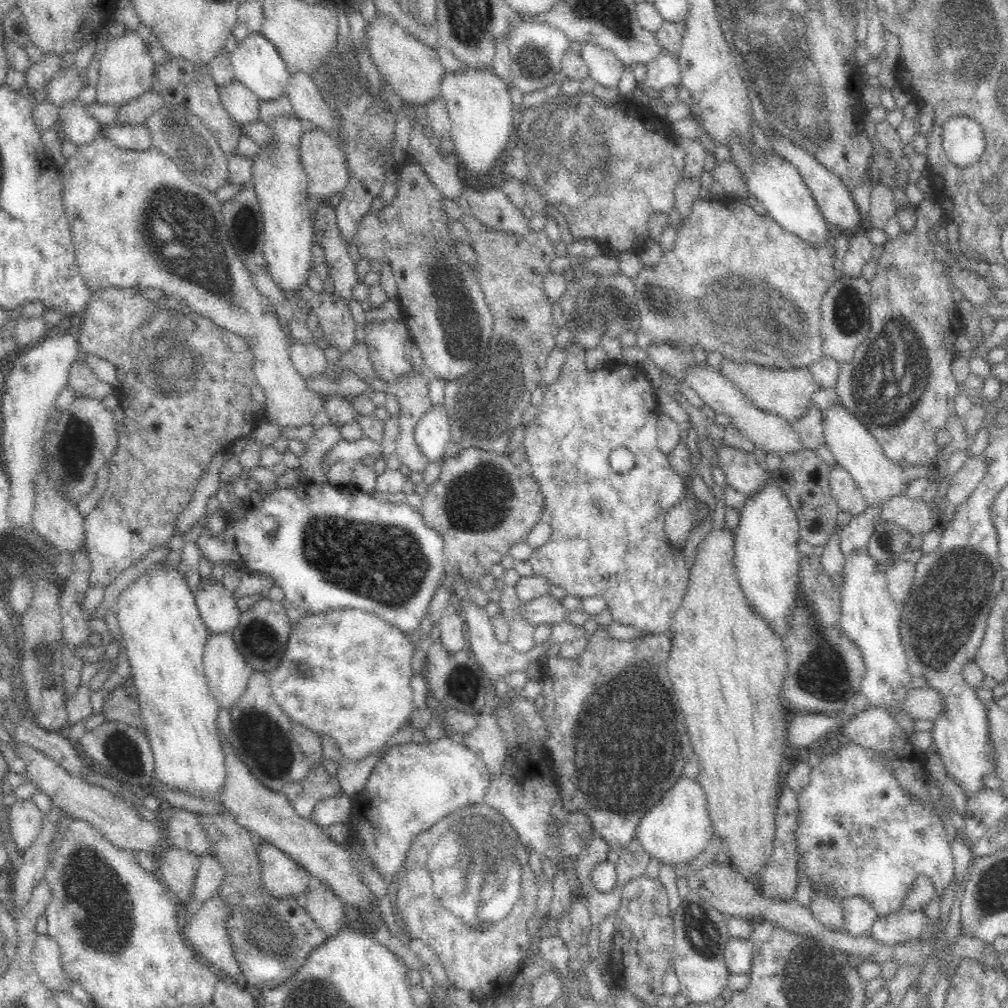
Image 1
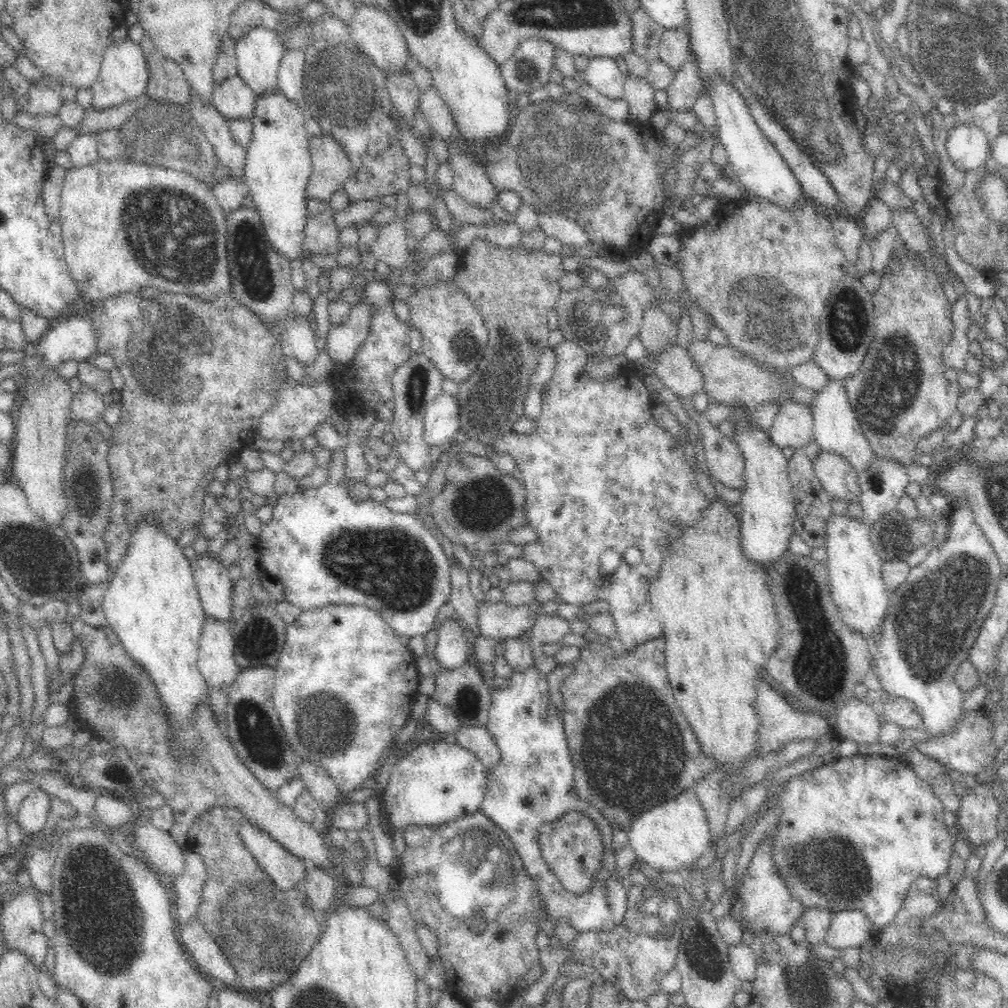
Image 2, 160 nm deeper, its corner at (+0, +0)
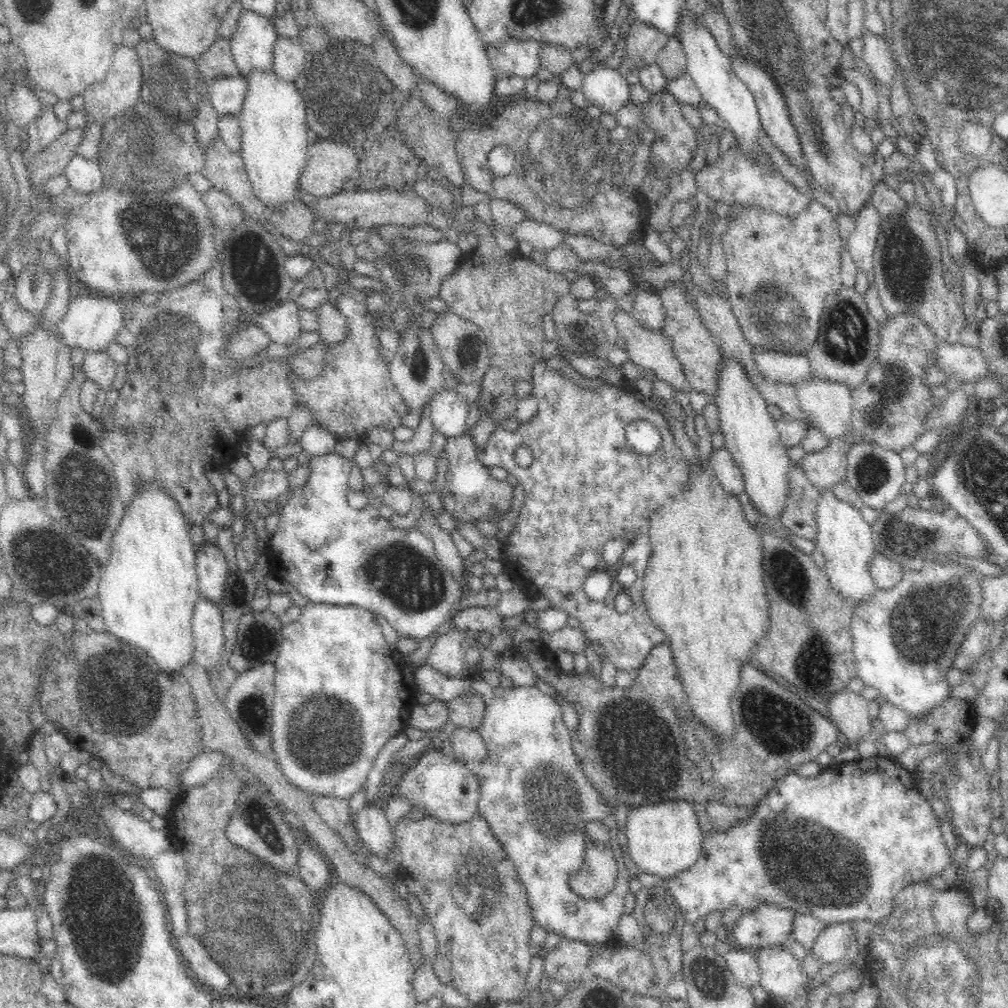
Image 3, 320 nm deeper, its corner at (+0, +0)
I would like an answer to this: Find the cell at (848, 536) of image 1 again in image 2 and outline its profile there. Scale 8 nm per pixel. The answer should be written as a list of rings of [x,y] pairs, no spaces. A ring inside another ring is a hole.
[[[876,455],[871,466],[857,473],[857,484],[860,490],[860,497],[857,502],[864,511],[863,517],[860,519],[868,526],[871,526],[872,522],[888,516],[890,512],[897,509],[898,502],[905,494],[906,488],[910,483],[908,467],[908,465],[904,465],[900,461]]]

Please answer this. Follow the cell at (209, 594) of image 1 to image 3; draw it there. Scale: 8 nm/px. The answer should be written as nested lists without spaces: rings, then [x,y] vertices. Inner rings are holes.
[[[207,540],[198,545],[195,554],[199,593],[218,605],[222,602],[224,584],[230,572],[225,555],[218,545]]]

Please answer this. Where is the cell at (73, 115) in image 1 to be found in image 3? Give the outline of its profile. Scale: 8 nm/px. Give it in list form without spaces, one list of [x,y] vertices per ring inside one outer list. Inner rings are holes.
[[[74,155],[65,170],[69,186],[86,198],[93,197],[101,192],[103,187],[102,173],[98,162]]]

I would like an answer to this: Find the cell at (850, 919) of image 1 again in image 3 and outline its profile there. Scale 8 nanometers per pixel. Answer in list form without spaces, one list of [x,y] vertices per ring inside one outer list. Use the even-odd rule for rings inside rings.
[[[834,924],[828,926],[818,936],[814,947],[810,950],[820,969],[825,966],[842,962],[847,957],[847,947],[850,942],[850,924]]]

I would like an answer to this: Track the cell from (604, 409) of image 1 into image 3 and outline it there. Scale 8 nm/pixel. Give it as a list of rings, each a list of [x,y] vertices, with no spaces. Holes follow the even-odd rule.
[[[541,360],[540,362],[537,362],[536,366],[534,366],[532,396],[537,400],[537,414],[532,418],[532,420],[530,420],[526,424],[520,425],[519,428],[517,428],[517,430],[514,430],[514,432],[508,432],[508,430],[504,430],[501,427],[494,429],[494,431],[490,434],[490,437],[488,438],[488,442],[486,442],[486,445],[483,446],[484,448],[482,448],[482,450],[477,450],[477,460],[485,468],[488,468],[488,469],[489,468],[502,468],[502,469],[508,471],[508,473],[510,475],[514,476],[514,478],[516,478],[518,483],[520,485],[522,485],[522,488],[524,489],[525,502],[522,504],[521,509],[519,510],[519,513],[517,515],[517,519],[515,522],[515,526],[512,528],[512,532],[509,534],[508,539],[503,544],[504,550],[503,550],[503,553],[501,554],[501,559],[502,559],[501,561],[505,565],[506,573],[513,579],[515,586],[519,586],[524,591],[531,593],[531,595],[535,598],[545,598],[546,600],[548,600],[549,608],[562,609],[562,611],[566,612],[566,615],[568,615],[568,618],[570,618],[571,622],[572,622],[571,618],[576,618],[576,620],[578,620],[578,621],[575,622],[575,625],[580,627],[582,634],[589,641],[591,641],[591,644],[594,646],[594,648],[597,648],[598,651],[601,652],[605,656],[605,658],[607,658],[610,662],[612,662],[612,664],[614,664],[616,671],[624,671],[626,673],[629,673],[629,672],[636,673],[639,671],[639,668],[642,666],[642,663],[646,660],[646,658],[649,657],[650,651],[655,646],[661,645],[662,643],[668,643],[666,633],[664,631],[660,630],[651,621],[651,618],[649,617],[649,614],[647,613],[647,610],[646,610],[646,605],[644,604],[644,599],[642,598],[642,578],[644,578],[644,576],[645,576],[645,571],[648,566],[648,558],[650,558],[650,544],[648,544],[648,524],[650,524],[650,516],[652,516],[652,514],[654,514],[654,512],[656,512],[656,510],[660,509],[661,507],[664,507],[665,505],[670,505],[671,501],[673,500],[672,496],[678,497],[680,495],[680,492],[683,492],[683,490],[684,490],[683,487],[689,482],[689,466],[687,466],[686,460],[684,459],[684,456],[683,456],[680,448],[678,447],[678,444],[676,444],[675,439],[673,438],[671,428],[669,427],[670,424],[668,424],[667,420],[664,418],[663,412],[659,408],[654,408],[651,406],[642,405],[642,402],[640,402],[640,400],[636,400],[636,398],[634,398],[634,396],[630,396],[630,394],[622,394],[622,392],[618,392],[618,389],[616,389],[615,387],[612,387],[611,383],[608,383],[608,385],[606,385],[601,391],[590,391],[589,389],[580,388],[580,387],[574,385],[574,383],[572,383],[570,380],[568,380],[568,378],[566,378],[566,376],[564,376],[564,374],[561,374],[559,372],[559,370],[557,371],[556,369],[553,369],[552,367],[548,366],[546,364],[546,362]],[[640,420],[644,420],[645,422],[650,422],[659,431],[659,434],[661,437],[661,446],[660,446],[660,448],[658,448],[658,450],[656,450],[656,452],[654,452],[654,454],[642,456],[642,454],[638,454],[638,452],[635,452],[634,450],[632,450],[632,448],[630,448],[630,446],[628,446],[628,442],[626,442],[626,440],[628,438],[628,437],[626,437],[626,432],[624,432],[624,430],[626,430],[626,426],[628,426],[628,424],[632,424],[632,422],[640,422]],[[521,447],[528,447],[532,451],[532,458],[534,460],[532,460],[532,464],[530,464],[530,466],[528,466],[528,468],[524,468],[524,466],[519,466],[519,464],[517,464],[515,462],[516,451]],[[626,532],[632,532],[632,536],[634,536],[634,538],[632,538],[632,542],[630,542],[630,546],[628,546],[628,548],[626,548],[626,550],[624,550],[624,556],[622,556],[622,562],[618,562],[618,564],[616,564],[616,566],[612,569],[612,572],[617,573],[620,569],[620,566],[632,566],[634,568],[634,571],[636,571],[636,575],[638,575],[638,577],[636,578],[635,582],[631,584],[631,587],[628,590],[625,588],[622,588],[620,586],[620,584],[618,583],[616,577],[614,577],[613,587],[610,590],[610,592],[608,593],[608,596],[606,596],[606,598],[602,602],[590,600],[590,598],[588,598],[588,595],[585,593],[583,586],[584,586],[585,580],[588,577],[590,577],[592,574],[594,574],[598,571],[607,570],[607,566],[605,565],[605,562],[602,560],[602,558],[603,558],[602,548],[604,548],[604,544],[606,544],[606,542],[610,542],[610,540],[620,540],[620,538],[622,538],[622,536],[624,536],[624,534],[626,534]],[[623,592],[625,592],[629,596],[629,598],[632,599],[632,602],[634,602],[634,604],[629,611],[621,614],[621,613],[618,613],[616,611],[616,609],[614,609],[614,600],[616,600],[616,596],[618,596],[618,594],[622,594]]]

